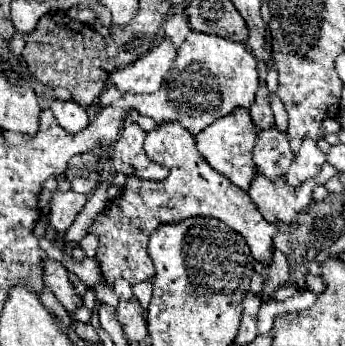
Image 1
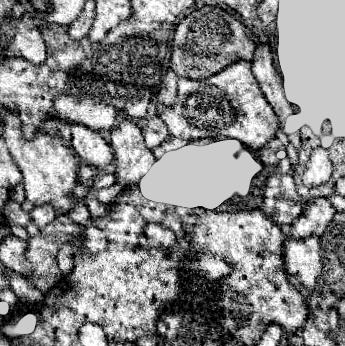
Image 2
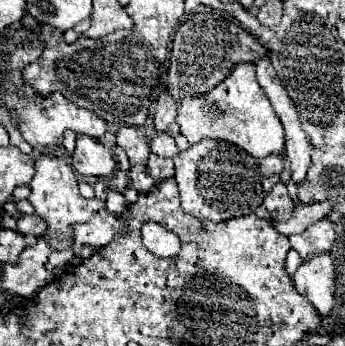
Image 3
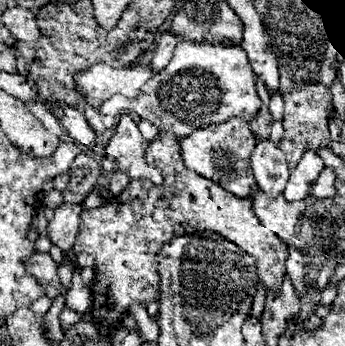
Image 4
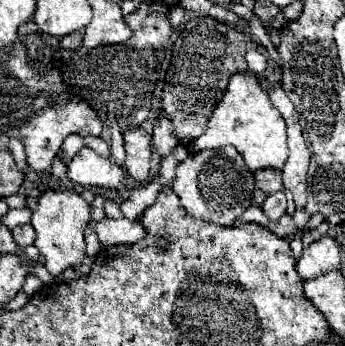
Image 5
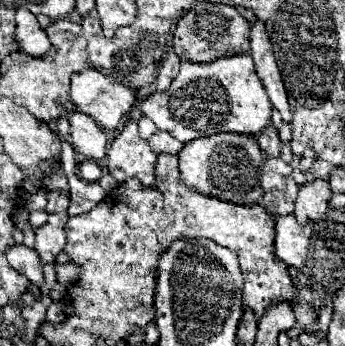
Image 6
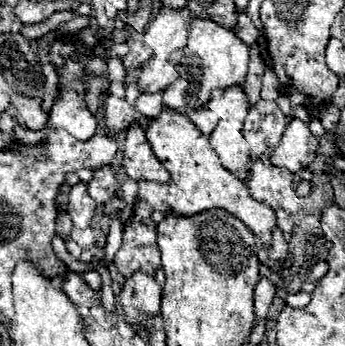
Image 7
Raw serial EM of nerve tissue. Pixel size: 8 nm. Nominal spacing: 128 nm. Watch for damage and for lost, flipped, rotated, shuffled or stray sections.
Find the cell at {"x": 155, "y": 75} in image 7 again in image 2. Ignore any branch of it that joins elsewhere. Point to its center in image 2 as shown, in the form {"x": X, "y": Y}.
{"x": 99, "y": 116}

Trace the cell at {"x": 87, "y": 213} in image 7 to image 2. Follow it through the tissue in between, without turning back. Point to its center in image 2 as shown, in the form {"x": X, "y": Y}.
{"x": 43, "y": 250}

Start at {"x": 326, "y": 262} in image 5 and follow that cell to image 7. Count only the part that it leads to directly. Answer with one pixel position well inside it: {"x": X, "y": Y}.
{"x": 298, "y": 148}

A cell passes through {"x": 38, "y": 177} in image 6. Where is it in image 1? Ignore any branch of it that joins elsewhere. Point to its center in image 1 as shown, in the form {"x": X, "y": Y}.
{"x": 2, "y": 83}

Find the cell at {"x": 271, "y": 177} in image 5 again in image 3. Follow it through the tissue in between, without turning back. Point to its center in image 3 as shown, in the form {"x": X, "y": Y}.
{"x": 272, "y": 165}

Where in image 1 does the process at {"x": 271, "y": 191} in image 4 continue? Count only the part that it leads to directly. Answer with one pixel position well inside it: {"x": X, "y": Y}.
{"x": 272, "y": 153}

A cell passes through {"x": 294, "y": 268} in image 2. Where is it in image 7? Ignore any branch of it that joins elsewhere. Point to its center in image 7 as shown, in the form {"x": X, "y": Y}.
{"x": 272, "y": 187}

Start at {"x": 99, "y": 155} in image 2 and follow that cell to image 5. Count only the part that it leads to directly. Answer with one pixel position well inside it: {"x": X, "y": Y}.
{"x": 88, "y": 169}

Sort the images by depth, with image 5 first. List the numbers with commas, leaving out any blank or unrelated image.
5, 3, 2, 6, 4, 1, 7

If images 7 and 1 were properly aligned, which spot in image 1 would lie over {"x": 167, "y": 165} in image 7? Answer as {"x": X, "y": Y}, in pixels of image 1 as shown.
{"x": 159, "y": 158}

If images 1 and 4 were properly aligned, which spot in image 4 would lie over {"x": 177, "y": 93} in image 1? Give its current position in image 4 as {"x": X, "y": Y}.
{"x": 171, "y": 90}

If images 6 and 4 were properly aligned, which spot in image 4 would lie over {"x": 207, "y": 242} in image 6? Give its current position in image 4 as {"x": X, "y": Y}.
{"x": 213, "y": 245}

